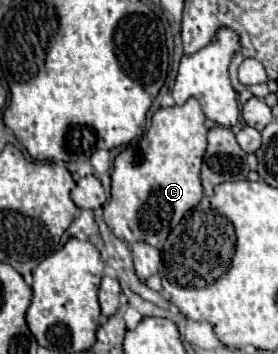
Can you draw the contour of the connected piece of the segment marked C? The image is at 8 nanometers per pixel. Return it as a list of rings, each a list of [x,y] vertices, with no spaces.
[[[189,99],[185,105],[157,109],[149,131],[115,157],[111,203],[103,207],[103,221],[109,229],[127,243],[141,241],[159,249],[183,215],[203,197],[199,171],[205,149],[205,115],[195,99]]]

